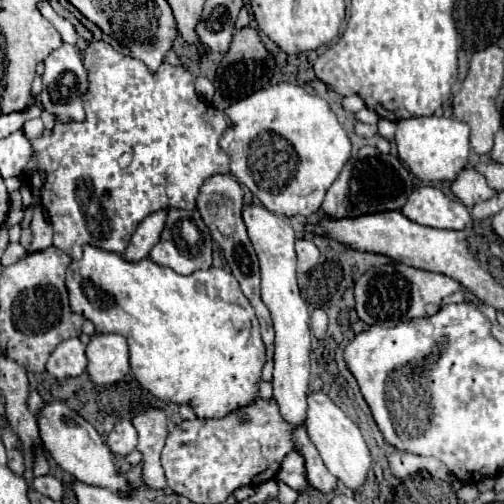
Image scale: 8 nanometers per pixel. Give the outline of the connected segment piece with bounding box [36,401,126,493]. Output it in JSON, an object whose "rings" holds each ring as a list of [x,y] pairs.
{"rings":[[[60,401],[46,403],[36,413],[36,419],[38,419],[40,439],[42,439],[44,449],[62,467],[64,473],[72,475],[80,483],[106,487],[106,489],[122,493],[122,489],[126,485],[126,479],[118,473],[118,467],[114,463],[114,455],[106,447],[102,435],[86,419],[82,419],[76,411],[72,411],[66,403],[60,403]]]}

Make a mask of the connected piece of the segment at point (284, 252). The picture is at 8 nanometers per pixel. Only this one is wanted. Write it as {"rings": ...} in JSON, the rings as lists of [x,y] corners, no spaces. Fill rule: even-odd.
{"rings":[[[244,205],[242,217],[248,227],[248,237],[260,261],[262,277],[262,301],[272,313],[276,331],[276,351],[274,351],[274,399],[280,405],[280,413],[288,423],[302,425],[306,415],[306,391],[310,373],[310,315],[300,289],[296,285],[296,253],[294,253],[294,229],[286,217],[270,213],[262,205]]]}

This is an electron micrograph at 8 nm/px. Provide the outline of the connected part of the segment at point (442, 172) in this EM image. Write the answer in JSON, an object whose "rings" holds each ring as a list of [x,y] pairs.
{"rings":[[[416,117],[396,123],[396,147],[402,163],[420,179],[420,181],[452,181],[456,173],[468,165],[468,141],[470,127],[458,119],[446,117]]]}

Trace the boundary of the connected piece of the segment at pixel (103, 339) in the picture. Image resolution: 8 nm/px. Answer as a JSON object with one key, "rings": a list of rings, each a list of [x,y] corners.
{"rings":[[[116,333],[92,335],[88,347],[88,373],[96,385],[110,385],[122,381],[130,371],[128,343]]]}

